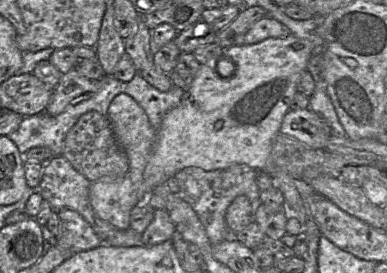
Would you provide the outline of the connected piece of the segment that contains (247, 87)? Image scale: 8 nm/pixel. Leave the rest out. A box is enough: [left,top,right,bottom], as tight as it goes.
[91,34,311,230]

